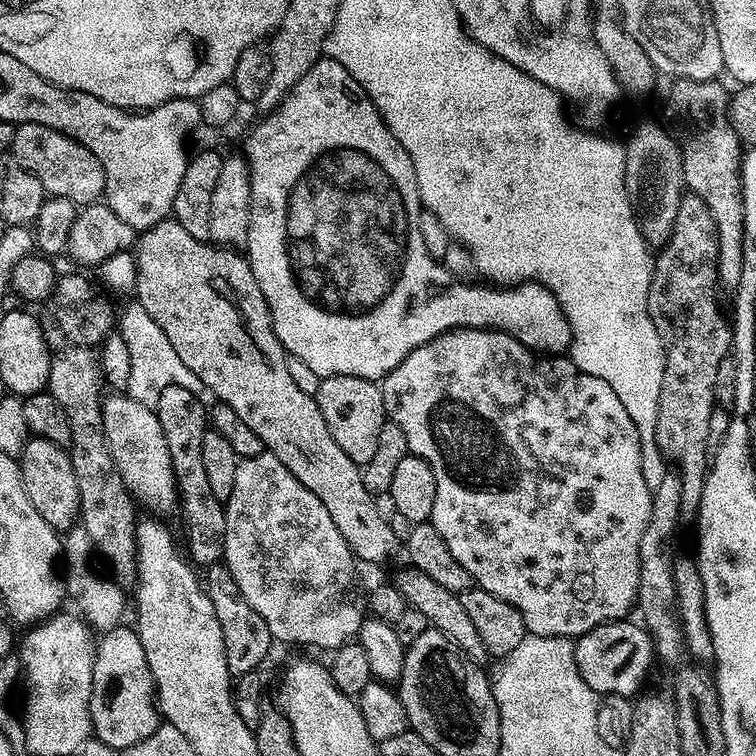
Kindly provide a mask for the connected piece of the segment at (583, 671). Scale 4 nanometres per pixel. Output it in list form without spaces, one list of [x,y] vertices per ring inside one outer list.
[[[625,618],[614,620],[611,624],[598,624],[594,630],[575,641],[574,658],[578,674],[584,679],[586,686],[590,686],[590,690],[601,697],[632,698],[645,687],[643,684],[648,676],[648,667],[654,661],[652,638],[639,623],[631,624],[630,621],[631,619]]]

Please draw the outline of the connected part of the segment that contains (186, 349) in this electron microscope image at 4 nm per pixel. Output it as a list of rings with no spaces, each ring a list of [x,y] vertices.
[[[167,218],[152,228],[141,231],[134,245],[134,255],[138,270],[135,299],[144,307],[146,314],[150,314],[150,318],[154,318],[154,322],[158,322],[158,326],[162,326],[166,338],[170,338],[170,346],[174,346],[178,358],[182,358],[182,363],[187,369],[201,379],[205,389],[209,393],[212,391],[219,403],[230,406],[230,410],[234,410],[234,414],[238,414],[238,418],[242,418],[242,422],[246,422],[246,426],[250,426],[250,430],[254,430],[254,434],[258,434],[258,438],[262,438],[265,449],[272,452],[274,458],[278,458],[278,462],[282,462],[282,466],[286,466],[286,470],[290,470],[290,474],[294,474],[294,478],[298,478],[298,482],[302,482],[302,486],[306,486],[306,490],[310,490],[310,494],[314,494],[314,498],[318,498],[318,502],[322,502],[322,506],[326,506],[330,518],[334,518],[334,526],[338,526],[338,534],[342,534],[342,538],[346,538],[353,557],[360,562],[365,560],[368,564],[384,564],[399,548],[401,551],[402,542],[394,536],[394,531],[388,525],[385,513],[380,513],[380,508],[376,505],[379,504],[377,497],[372,496],[366,490],[361,465],[346,458],[346,454],[342,454],[342,446],[338,446],[338,442],[334,442],[334,438],[326,426],[326,418],[322,418],[322,410],[318,406],[316,397],[306,394],[303,390],[298,390],[298,386],[292,380],[290,370],[286,366],[289,355],[285,352],[278,334],[274,334],[272,315],[268,309],[266,298],[262,294],[262,286],[258,286],[258,278],[254,278],[254,270],[248,265],[247,259],[243,255],[237,254],[233,249],[193,238],[190,234],[186,234],[186,230],[182,230],[182,226],[174,218]]]

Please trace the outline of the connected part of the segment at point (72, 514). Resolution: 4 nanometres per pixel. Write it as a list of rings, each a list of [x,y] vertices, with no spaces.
[[[32,436],[20,452],[18,463],[26,495],[34,502],[34,510],[50,522],[57,534],[67,533],[77,523],[80,514],[78,478],[74,478],[74,466],[68,448],[58,446],[41,436]]]

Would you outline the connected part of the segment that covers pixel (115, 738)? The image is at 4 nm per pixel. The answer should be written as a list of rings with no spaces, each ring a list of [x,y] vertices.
[[[119,626],[99,637],[92,671],[92,689],[88,699],[95,739],[111,748],[129,748],[154,734],[162,717],[154,695],[146,650],[142,650],[140,635],[131,627]]]

